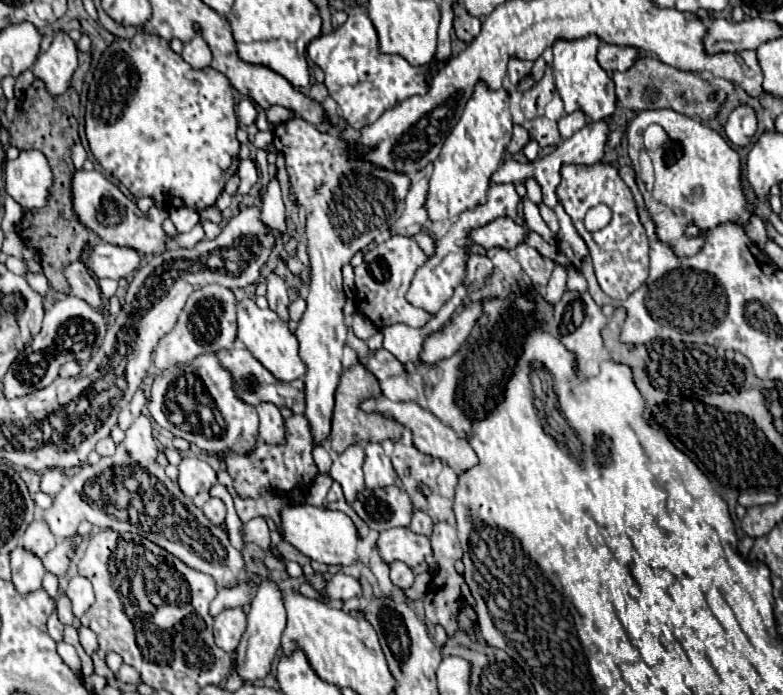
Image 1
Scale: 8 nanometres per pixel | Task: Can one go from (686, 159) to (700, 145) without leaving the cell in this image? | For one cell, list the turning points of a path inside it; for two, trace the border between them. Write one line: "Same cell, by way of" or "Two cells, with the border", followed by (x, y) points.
Same cell, by way of (692, 141)

